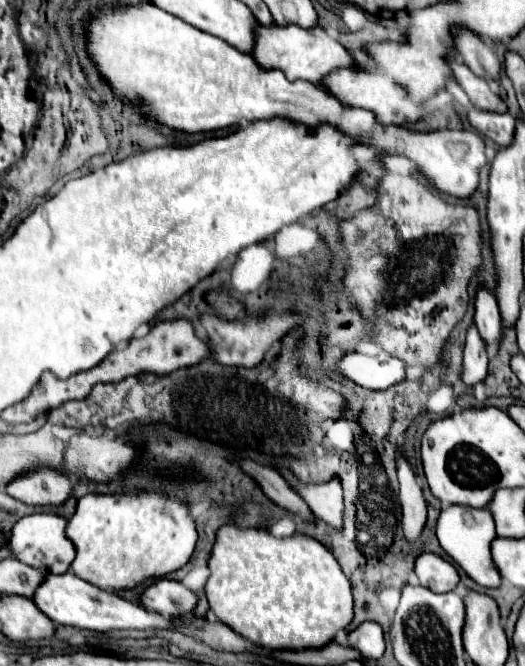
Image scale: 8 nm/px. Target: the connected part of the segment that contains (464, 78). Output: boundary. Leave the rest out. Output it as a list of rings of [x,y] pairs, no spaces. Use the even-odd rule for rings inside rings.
[[[452,60],[450,66],[452,66],[456,82],[468,94],[468,98],[470,98],[470,102],[472,102],[474,108],[478,108],[478,110],[490,110],[490,112],[498,112],[498,114],[508,112],[508,106],[504,104],[504,100],[490,90],[490,86],[488,86],[486,80],[474,76],[466,68],[466,64],[462,64],[460,60]]]

